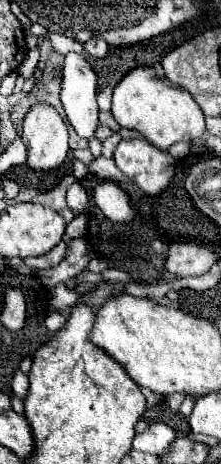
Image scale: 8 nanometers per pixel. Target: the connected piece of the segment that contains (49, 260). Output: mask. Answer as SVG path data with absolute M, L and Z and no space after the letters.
M61 241L59 245L55 245L49 253L45 253L45 255L41 255L41 257L27 257L27 259L23 259L23 261L25 265L31 267L31 269L51 269L51 267L55 267L63 257L65 257L65 241Z

